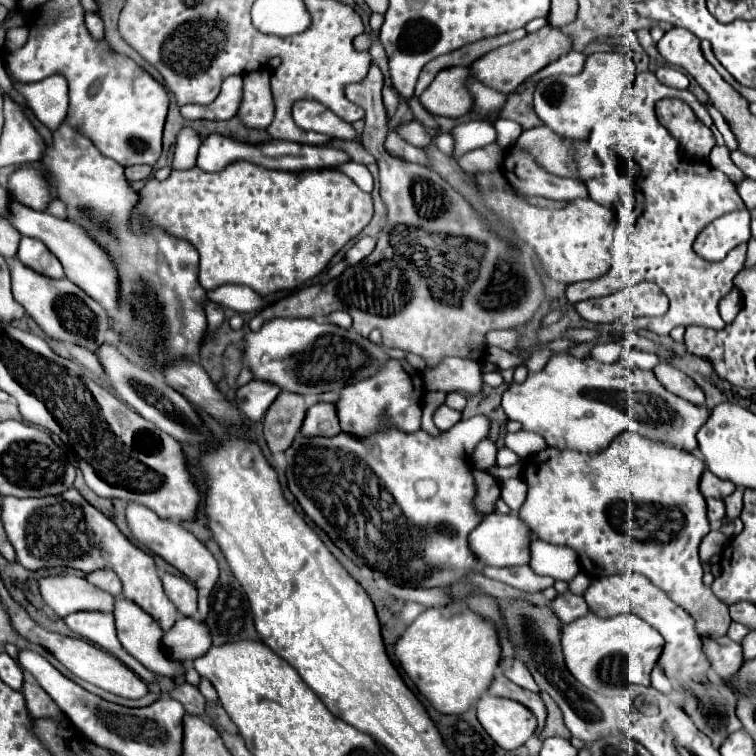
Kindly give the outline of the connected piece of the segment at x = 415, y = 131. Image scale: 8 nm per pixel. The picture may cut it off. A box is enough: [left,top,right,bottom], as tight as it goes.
[399,120,431,148]

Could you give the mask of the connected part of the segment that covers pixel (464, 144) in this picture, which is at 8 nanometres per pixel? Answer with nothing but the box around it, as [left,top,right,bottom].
[451,120,497,160]

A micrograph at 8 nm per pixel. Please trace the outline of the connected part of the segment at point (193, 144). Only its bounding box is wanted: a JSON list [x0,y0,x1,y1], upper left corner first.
[155,128,201,181]

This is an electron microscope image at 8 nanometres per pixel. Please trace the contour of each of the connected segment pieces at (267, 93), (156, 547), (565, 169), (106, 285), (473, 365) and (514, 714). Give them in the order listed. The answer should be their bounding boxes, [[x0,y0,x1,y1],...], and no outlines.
[[237,72,273,128],[125,502,219,620],[513,126,575,178],[11,202,117,312],[425,358,481,392],[475,694,537,750]]

